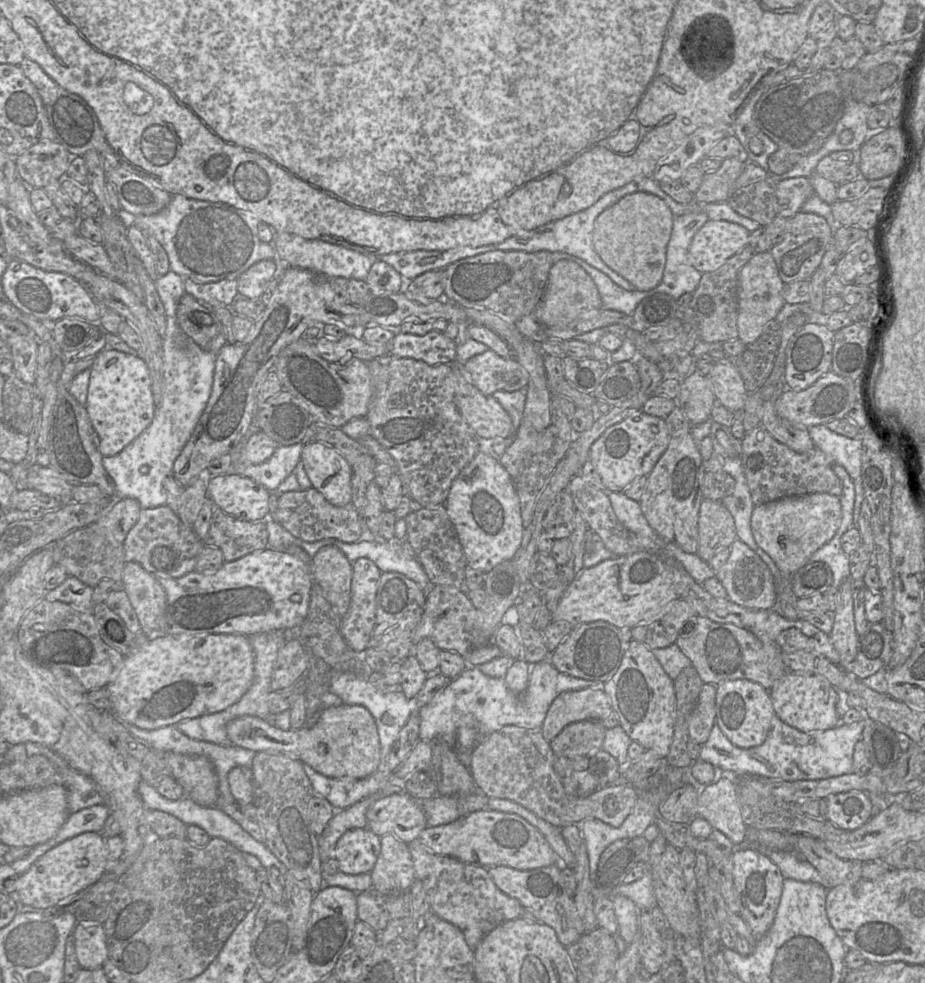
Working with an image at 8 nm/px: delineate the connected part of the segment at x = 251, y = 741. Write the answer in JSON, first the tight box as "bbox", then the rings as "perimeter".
{"bbox":[226,704,382,779],"perimeter":[[[342,704],[321,708],[314,724],[297,730],[281,730],[271,720],[244,716],[231,720],[226,727],[235,746],[283,754],[309,765],[316,772],[338,779],[363,779],[377,771],[382,757],[377,725],[372,714],[361,705]]]}

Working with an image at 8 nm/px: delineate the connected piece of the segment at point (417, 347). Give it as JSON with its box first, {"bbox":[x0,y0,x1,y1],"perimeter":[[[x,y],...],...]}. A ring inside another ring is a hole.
{"bbox":[389,330,457,365],"perimeter":[[[432,330],[424,335],[396,331],[390,342],[389,354],[395,357],[409,357],[428,365],[455,363],[457,342]]]}

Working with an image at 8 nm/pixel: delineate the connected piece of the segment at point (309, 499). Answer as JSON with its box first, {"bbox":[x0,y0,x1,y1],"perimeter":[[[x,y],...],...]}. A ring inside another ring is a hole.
{"bbox":[273,487,366,543],"perimeter":[[[313,487],[279,495],[273,520],[280,523],[294,537],[306,542],[335,538],[341,542],[354,543],[362,539],[366,531],[363,518],[353,504],[335,506]]]}

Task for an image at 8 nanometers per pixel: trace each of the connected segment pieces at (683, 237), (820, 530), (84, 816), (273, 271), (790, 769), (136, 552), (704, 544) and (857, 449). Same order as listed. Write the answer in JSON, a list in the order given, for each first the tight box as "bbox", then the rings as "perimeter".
[{"bbox":[654,212,708,300],"perimeter":[[[703,212],[674,217],[663,278],[654,291],[666,293],[677,300],[697,289],[702,274],[690,264],[688,249],[694,235],[708,220]]]},{"bbox":[751,492,841,578],"perimeter":[[[817,492],[784,497],[755,506],[751,530],[757,545],[775,562],[783,575],[791,578],[810,557],[835,535],[841,522],[841,502],[838,496]]]},{"bbox":[11,803,110,876],"perimeter":[[[106,803],[94,805],[69,814],[65,823],[53,838],[34,847],[27,857],[11,863],[11,867],[19,876],[23,875],[36,860],[64,841],[85,832],[101,833],[109,814],[110,810]]]},{"bbox":[237,259,280,298],"perimeter":[[[277,259],[262,260],[253,264],[237,278],[238,297],[260,298],[268,283],[274,277],[279,277],[280,264]]]},{"bbox":[699,716,865,781],"perimeter":[[[774,716],[765,742],[744,749],[734,745],[715,723],[708,740],[701,745],[699,760],[712,764],[720,775],[731,777],[764,776],[785,781],[827,779],[853,773],[853,751],[855,744],[861,740],[865,724],[864,717],[852,724],[840,722],[828,730],[802,732]]]},{"bbox":[123,505,204,578],"perimeter":[[[166,505],[142,509],[137,522],[123,542],[126,562],[136,562],[149,573],[162,578],[180,578],[193,572],[204,546],[192,527],[184,524]]]},{"bbox":[698,499,737,562],"perimeter":[[[703,499],[698,517],[698,552],[700,558],[709,562],[719,551],[730,548],[737,539],[734,518],[721,503]]]},{"bbox":[808,424,865,527],"perimeter":[[[821,424],[809,427],[808,431],[815,447],[820,449],[832,464],[845,468],[851,477],[855,488],[853,521],[857,527],[861,504],[865,500],[861,477],[861,439],[837,434]]]}]

